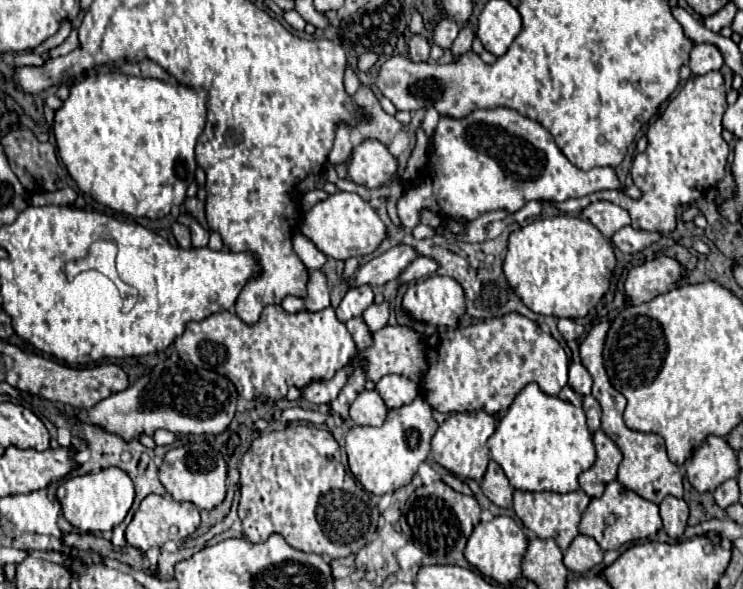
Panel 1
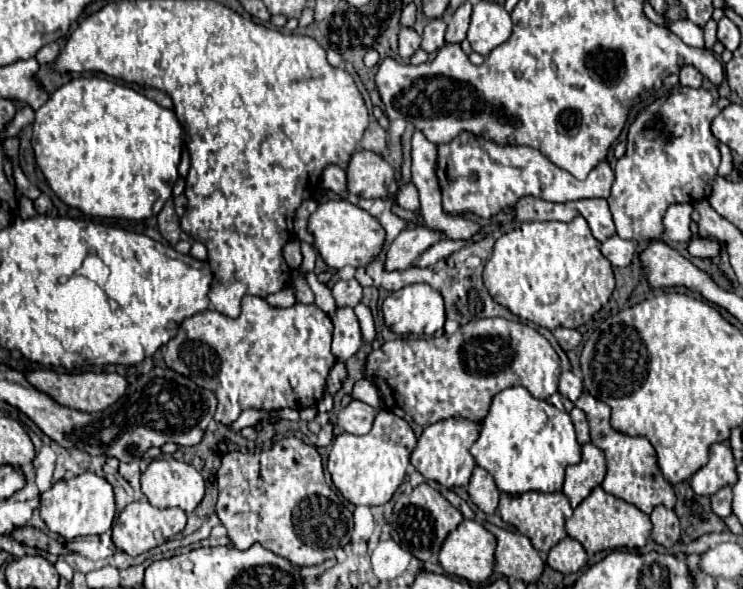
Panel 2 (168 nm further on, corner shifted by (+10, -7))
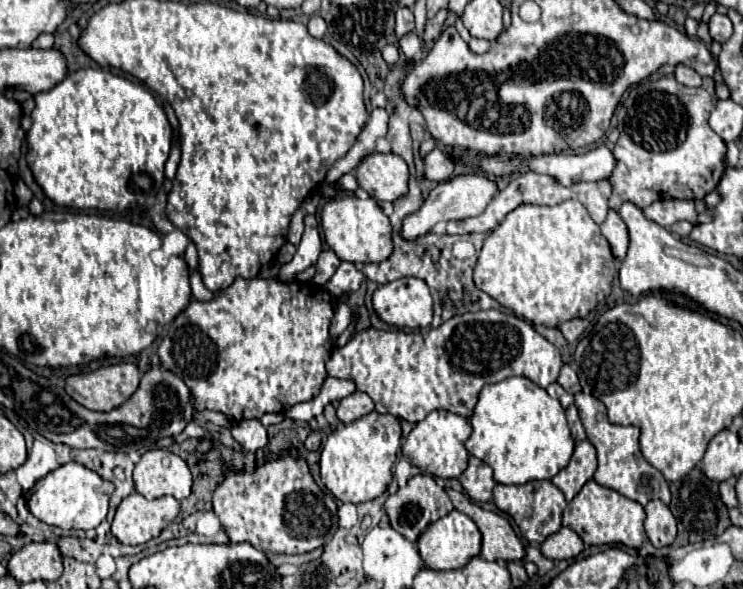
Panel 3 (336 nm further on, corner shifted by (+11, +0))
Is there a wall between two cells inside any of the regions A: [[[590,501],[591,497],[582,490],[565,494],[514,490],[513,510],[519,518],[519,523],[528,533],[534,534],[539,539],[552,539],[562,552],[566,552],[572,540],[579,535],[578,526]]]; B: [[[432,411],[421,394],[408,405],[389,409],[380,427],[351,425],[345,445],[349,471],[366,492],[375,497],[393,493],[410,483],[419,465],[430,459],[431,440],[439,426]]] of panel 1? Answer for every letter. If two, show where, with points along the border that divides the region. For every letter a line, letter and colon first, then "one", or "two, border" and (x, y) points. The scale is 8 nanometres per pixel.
A: one
B: one

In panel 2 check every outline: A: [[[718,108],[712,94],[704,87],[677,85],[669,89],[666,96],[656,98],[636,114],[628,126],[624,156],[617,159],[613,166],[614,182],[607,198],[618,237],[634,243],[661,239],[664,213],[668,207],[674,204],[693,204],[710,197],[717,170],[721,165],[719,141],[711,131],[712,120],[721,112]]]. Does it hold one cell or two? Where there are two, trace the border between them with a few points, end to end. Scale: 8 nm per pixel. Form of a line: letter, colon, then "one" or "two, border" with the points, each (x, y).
A: one

